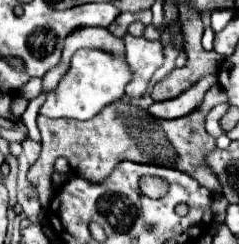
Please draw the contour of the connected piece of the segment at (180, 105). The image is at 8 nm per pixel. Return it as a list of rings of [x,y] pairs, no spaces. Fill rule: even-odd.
[[[206,75],[204,79],[200,79],[194,87],[190,87],[186,93],[174,97],[174,99],[166,99],[160,103],[152,103],[148,107],[148,113],[156,119],[178,119],[182,115],[188,115],[190,111],[194,111],[194,107],[198,107],[204,99],[204,93],[216,83],[214,75]]]

